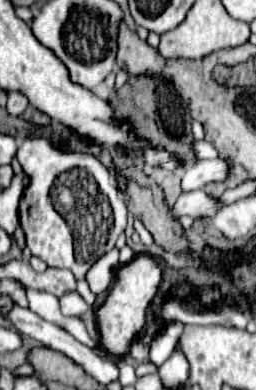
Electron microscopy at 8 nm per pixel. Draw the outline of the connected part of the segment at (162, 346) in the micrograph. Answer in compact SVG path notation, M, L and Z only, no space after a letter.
M169 322L163 326L163 330L157 334L155 342L151 344L151 362L161 366L177 348L175 344L179 344L179 336L183 334L183 324L181 322Z

